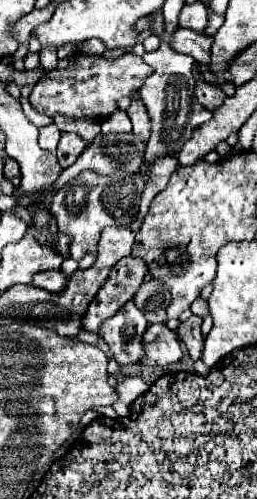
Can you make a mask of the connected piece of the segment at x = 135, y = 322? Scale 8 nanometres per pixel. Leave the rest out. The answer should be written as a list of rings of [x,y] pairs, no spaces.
[[[126,302],[116,316],[102,322],[98,334],[108,342],[120,366],[132,366],[144,358],[142,334],[146,328],[148,322],[142,310],[138,310],[134,302]]]

